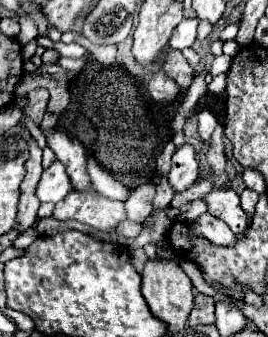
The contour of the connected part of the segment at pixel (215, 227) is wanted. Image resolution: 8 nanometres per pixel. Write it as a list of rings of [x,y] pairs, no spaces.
[[[202,213],[198,219],[194,219],[190,223],[190,227],[192,227],[192,231],[198,237],[206,237],[214,245],[226,247],[226,245],[232,245],[236,241],[234,233],[226,227],[226,223],[220,221],[220,219],[216,219],[216,217],[212,217],[210,213]]]

